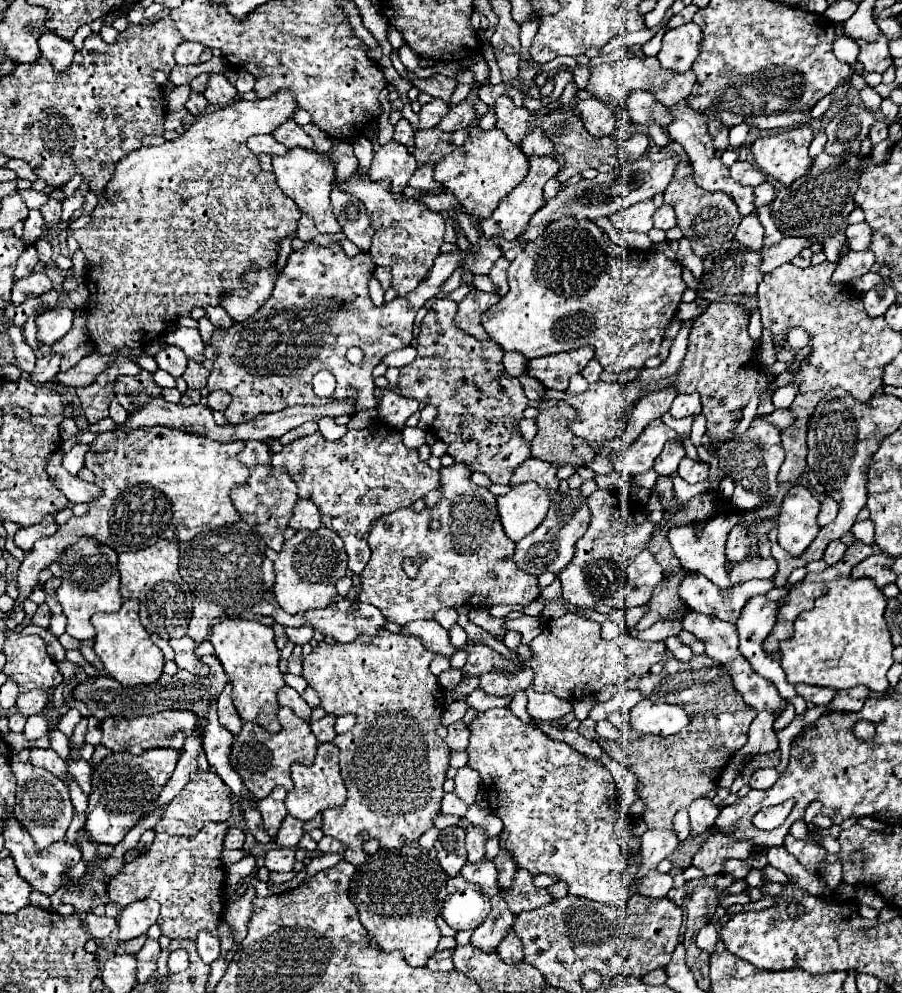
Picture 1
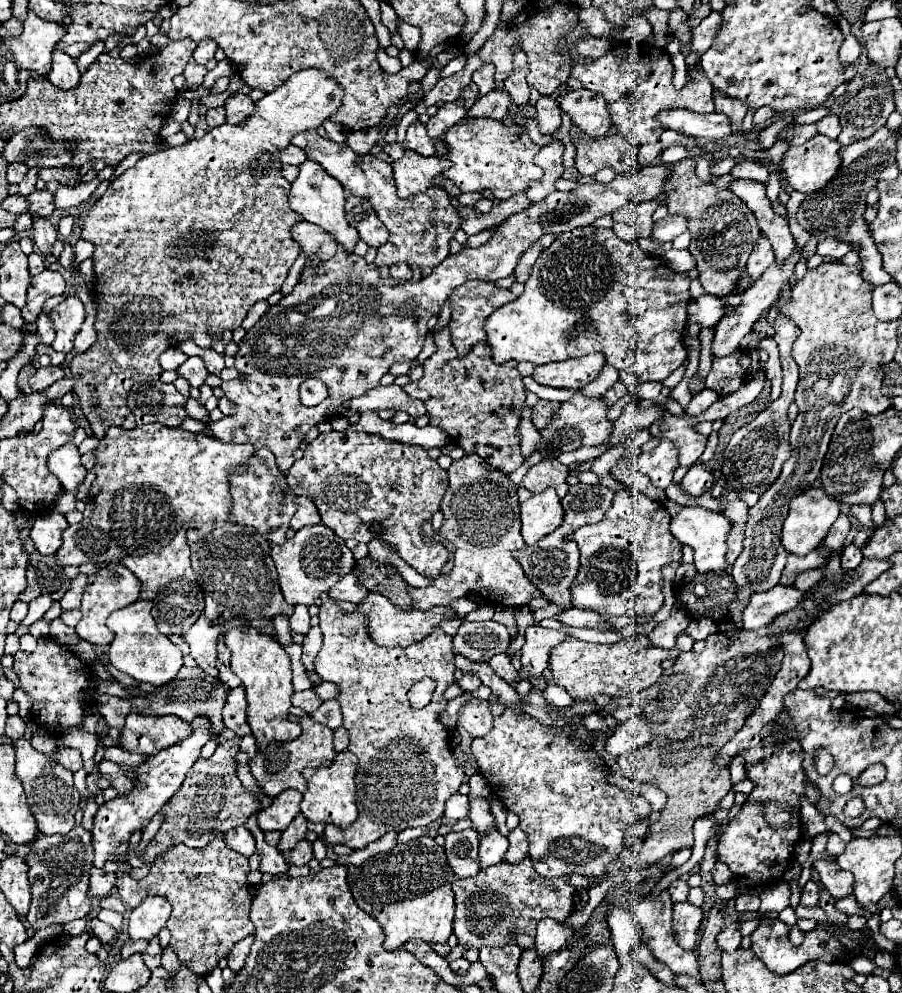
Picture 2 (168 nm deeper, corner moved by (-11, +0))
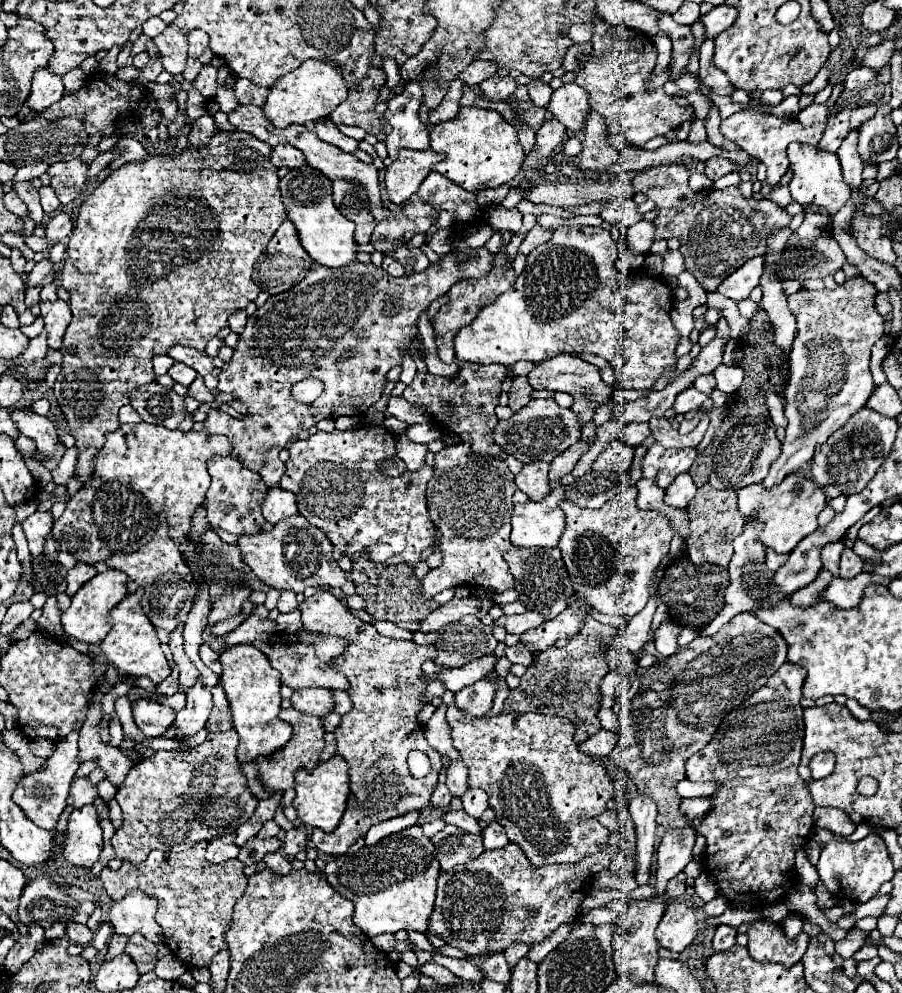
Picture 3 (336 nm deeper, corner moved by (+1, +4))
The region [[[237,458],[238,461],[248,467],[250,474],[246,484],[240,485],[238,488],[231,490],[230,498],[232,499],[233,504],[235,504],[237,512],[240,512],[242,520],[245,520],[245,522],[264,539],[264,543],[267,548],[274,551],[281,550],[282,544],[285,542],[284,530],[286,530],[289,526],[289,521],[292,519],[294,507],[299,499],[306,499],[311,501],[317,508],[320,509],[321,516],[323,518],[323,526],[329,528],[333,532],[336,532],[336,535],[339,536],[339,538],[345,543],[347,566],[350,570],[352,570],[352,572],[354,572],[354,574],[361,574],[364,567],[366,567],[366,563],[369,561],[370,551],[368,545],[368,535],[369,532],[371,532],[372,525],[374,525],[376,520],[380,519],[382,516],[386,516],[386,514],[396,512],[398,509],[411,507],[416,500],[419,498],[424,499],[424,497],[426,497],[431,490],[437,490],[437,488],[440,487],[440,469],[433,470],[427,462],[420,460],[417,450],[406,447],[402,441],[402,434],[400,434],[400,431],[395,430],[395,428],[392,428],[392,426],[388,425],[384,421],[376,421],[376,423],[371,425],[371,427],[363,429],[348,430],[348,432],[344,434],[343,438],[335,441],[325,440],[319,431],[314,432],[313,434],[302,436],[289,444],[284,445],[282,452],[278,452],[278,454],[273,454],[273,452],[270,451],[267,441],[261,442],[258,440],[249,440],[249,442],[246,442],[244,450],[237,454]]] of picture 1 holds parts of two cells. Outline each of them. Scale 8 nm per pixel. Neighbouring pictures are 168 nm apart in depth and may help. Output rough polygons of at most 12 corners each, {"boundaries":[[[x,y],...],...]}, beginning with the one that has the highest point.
{"boundaries":[[[384,421],[272,454],[361,574],[376,520],[440,487]],[[267,441],[237,458],[246,484],[230,498],[242,520],[280,551],[299,496]]]}

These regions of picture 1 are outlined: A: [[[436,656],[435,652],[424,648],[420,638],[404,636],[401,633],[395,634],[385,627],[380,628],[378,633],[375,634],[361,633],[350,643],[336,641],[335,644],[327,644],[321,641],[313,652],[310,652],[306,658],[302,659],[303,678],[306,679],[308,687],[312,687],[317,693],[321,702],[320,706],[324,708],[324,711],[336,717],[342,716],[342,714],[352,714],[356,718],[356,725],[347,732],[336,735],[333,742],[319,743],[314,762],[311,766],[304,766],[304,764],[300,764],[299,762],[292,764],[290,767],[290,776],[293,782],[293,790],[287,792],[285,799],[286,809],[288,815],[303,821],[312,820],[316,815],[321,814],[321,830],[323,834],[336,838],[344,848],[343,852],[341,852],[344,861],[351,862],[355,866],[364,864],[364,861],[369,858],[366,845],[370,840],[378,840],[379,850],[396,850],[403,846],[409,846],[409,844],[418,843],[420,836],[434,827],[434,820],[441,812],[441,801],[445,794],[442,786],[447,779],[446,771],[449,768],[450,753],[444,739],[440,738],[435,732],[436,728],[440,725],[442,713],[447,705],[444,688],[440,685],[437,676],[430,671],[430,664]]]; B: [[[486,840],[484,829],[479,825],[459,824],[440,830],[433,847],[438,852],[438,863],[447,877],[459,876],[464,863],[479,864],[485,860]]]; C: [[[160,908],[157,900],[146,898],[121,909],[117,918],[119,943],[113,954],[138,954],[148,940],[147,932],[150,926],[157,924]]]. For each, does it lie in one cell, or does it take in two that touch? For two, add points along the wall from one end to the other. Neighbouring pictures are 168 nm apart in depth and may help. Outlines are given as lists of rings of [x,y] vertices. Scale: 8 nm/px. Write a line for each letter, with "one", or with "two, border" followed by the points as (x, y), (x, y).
A: two, border (332, 743), (338, 749), (338, 767), (346, 797), (341, 804), (328, 807), (321, 813)
B: two, border (465, 826), (464, 850), (467, 862)
C: two, border (146, 934), (143, 933), (135, 938), (119, 941)

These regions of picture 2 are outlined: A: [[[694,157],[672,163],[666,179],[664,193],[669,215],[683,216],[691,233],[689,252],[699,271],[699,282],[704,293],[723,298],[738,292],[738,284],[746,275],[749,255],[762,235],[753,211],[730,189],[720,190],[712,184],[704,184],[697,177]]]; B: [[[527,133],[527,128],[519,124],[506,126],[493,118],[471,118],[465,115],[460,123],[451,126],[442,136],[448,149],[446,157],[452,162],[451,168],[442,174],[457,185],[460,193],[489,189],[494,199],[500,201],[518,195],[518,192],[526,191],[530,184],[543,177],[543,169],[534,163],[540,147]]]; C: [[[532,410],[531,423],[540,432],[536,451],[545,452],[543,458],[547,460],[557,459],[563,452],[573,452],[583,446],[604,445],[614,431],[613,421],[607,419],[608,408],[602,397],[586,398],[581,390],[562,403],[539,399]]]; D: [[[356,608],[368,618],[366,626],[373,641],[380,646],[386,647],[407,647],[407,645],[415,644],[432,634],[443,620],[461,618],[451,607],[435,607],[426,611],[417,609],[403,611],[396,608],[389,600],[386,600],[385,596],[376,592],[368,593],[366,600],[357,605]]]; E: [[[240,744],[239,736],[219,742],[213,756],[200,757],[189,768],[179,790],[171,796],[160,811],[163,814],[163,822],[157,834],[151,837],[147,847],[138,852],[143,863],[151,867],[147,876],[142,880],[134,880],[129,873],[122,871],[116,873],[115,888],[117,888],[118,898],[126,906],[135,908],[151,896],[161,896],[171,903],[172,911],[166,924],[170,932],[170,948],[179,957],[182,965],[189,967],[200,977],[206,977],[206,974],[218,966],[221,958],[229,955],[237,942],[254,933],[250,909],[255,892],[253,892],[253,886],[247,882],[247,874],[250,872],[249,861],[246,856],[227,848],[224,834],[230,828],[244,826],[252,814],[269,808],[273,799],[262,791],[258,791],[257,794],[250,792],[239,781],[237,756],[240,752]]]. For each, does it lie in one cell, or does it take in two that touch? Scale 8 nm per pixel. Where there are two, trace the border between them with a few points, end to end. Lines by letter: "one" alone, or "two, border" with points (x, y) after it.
A: one
B: one
C: two, border (560, 403), (546, 425), (539, 430)
D: one
E: two, border (223, 835), (219, 833), (202, 848), (176, 843), (150, 866)

